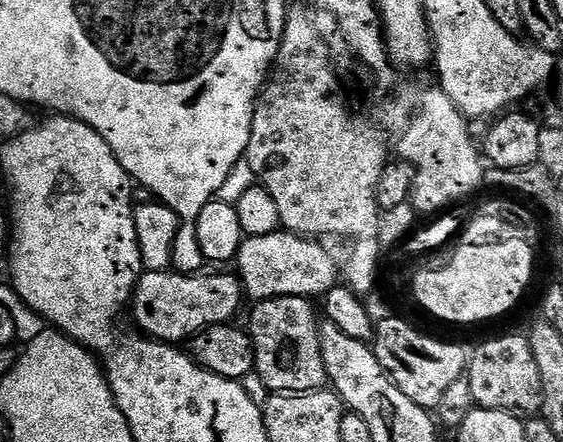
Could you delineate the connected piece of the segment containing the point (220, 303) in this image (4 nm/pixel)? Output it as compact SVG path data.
M176 271L142 272L131 298L131 313L144 336L166 343L188 342L195 334L213 325L228 325L241 309L243 290L236 276L225 273L190 275Z

